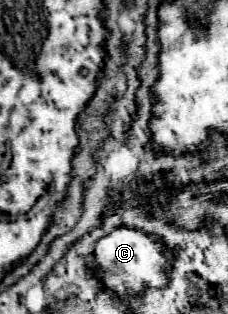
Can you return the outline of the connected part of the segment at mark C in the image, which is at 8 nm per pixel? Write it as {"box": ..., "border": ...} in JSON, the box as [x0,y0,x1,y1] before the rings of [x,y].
{"box":[96,229,168,297],"border":[[[116,229],[108,237],[96,243],[96,261],[100,265],[100,277],[106,281],[108,287],[118,291],[120,295],[128,297],[142,287],[162,287],[166,285],[164,267],[168,265],[168,257],[164,255],[164,245],[156,237],[148,237],[140,231],[132,229]]]}

